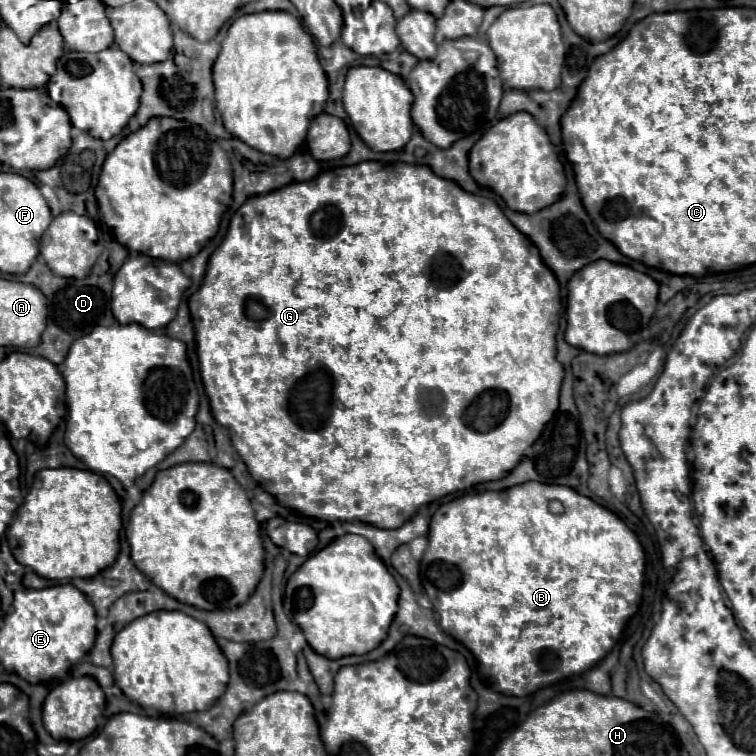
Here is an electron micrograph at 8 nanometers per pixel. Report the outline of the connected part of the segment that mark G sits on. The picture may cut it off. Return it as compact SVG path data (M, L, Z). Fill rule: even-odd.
M365 161L355 164L355 166L341 166L328 170L328 172L321 172L317 178L313 178L309 182L293 182L293 184L273 190L269 194L251 196L233 214L221 246L209 258L203 286L189 298L189 310L191 310L191 320L195 326L195 338L197 338L197 356L199 356L199 366L201 366L201 378L205 384L205 392L211 400L211 410L215 410L213 416L221 426L229 428L229 432L233 436L231 442L233 442L237 454L241 456L241 460L247 464L251 478L255 482L259 482L271 496L275 496L279 500L287 496L287 502L279 502L279 504L307 518L323 520L323 522L359 520L359 522L373 524L377 528L403 526L407 522L407 518L411 518L419 506L429 504L441 496L453 494L457 490L471 488L481 482L505 478L505 474L509 474L519 464L519 460L523 458L523 452L541 436L545 424L553 418L553 414L559 406L559 388L561 388L561 380L563 380L563 366L557 362L556 358L556 334L557 322L559 322L557 312L560 309L562 309L560 287L553 270L549 270L545 266L545 262L537 254L537 248L533 246L533 242L529 242L529 238L525 234L521 234L507 220L503 210L497 210L497 206L493 206L491 198L465 192L455 182L433 174L433 170L429 166L403 162L385 164L385 162L379 161Z

